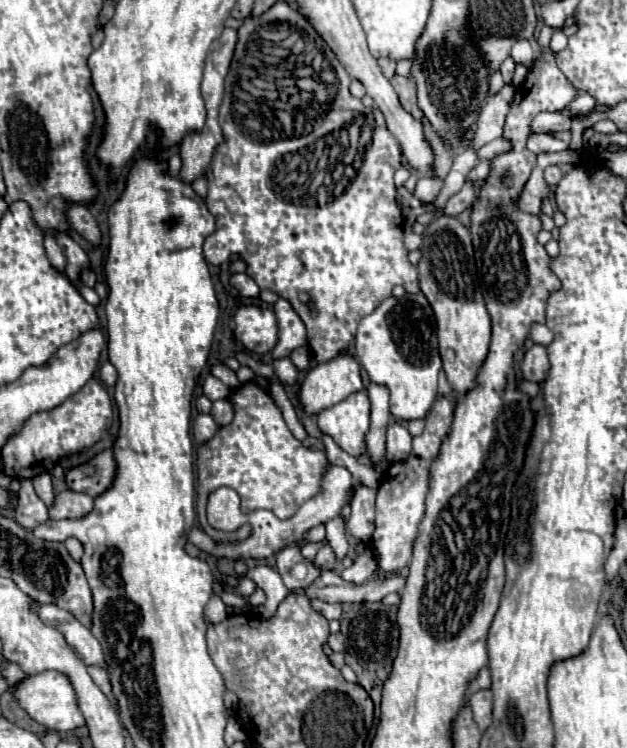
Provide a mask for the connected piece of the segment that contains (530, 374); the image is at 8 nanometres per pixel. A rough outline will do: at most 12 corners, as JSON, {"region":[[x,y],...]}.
{"region":[[545,346],[527,350],[521,374],[541,384],[549,374]]}

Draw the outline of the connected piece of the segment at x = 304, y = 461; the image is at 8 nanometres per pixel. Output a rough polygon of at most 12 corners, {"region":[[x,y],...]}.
{"region":[[245,382],[235,418],[197,450],[197,518],[209,492],[291,518],[319,492],[327,456],[287,430],[271,396]]}

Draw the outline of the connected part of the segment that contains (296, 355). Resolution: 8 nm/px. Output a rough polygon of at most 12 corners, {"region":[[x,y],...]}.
{"region":[[297,348],[291,352],[291,360],[299,370],[309,368],[309,348]]}

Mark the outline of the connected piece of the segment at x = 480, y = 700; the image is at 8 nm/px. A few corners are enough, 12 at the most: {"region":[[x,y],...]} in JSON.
{"region":[[479,690],[469,698],[473,720],[485,732],[491,724],[493,694]]}

